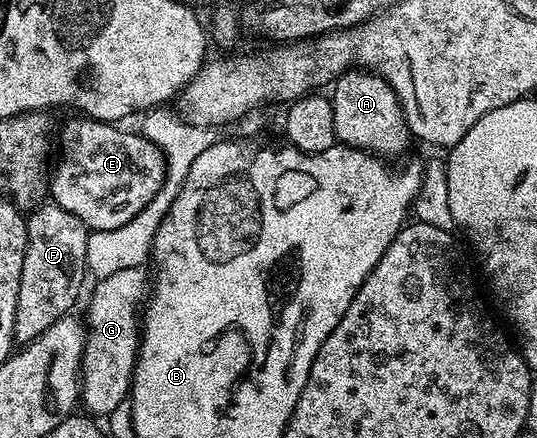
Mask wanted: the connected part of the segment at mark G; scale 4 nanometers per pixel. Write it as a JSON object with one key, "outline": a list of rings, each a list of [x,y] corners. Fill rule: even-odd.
{"outline":[[[143,265],[125,267],[125,271],[115,271],[108,277],[100,277],[94,282],[95,290],[87,301],[85,328],[87,342],[83,352],[81,370],[81,405],[88,414],[111,413],[119,404],[128,400],[131,392],[131,376],[135,373],[135,361],[139,358],[141,340],[141,310],[149,297],[149,273]]]}

